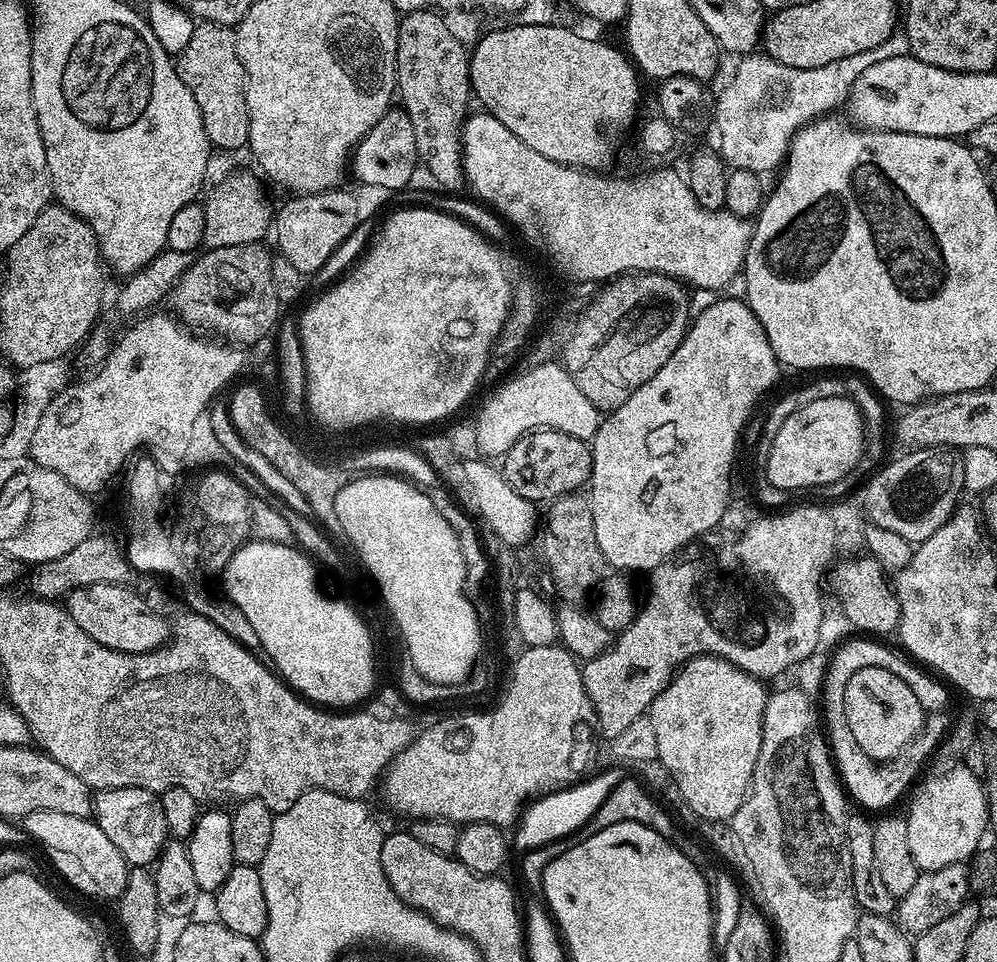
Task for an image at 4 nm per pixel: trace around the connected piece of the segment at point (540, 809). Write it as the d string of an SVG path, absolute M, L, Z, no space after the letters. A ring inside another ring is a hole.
M612 768L609 772L600 772L597 776L591 776L581 779L567 788L541 795L523 809L514 828L516 844L520 850L547 846L556 840L571 837L596 813L598 806L602 806L602 802L606 802L606 794L610 794L610 790L614 790L614 786L618 786L618 782L622 779L622 772Z

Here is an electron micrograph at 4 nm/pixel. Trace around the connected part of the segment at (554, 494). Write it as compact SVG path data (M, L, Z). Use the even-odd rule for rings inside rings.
M552 429L530 432L519 439L505 453L502 463L505 481L518 495L535 504L553 502L583 489L591 481L593 466L591 447L587 441Z

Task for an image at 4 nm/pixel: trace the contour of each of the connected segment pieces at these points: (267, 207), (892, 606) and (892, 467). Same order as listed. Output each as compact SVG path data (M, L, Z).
M255 171L236 172L233 176L228 176L212 193L208 200L203 201L204 213L206 214L206 234L204 235L203 247L221 248L222 246L242 246L243 244L255 244L263 241L264 235L269 235L274 224L274 204L268 201L268 196L264 193L264 188L260 185L261 177Z
M856 554L851 558L853 560L841 559L834 568L837 596L835 599L840 605L843 617L856 632L860 631L857 632L860 634L895 633L900 626L900 603L884 567L867 554Z
M947 446L917 447L905 452L908 453L897 460L889 459L867 481L864 508L871 523L894 530L894 534L902 534L902 538L918 545L930 538L930 534L934 534L934 530L941 528L957 511L960 492L965 491L964 457Z

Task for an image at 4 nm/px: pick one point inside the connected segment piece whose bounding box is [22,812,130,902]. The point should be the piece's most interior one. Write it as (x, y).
(78, 849)

